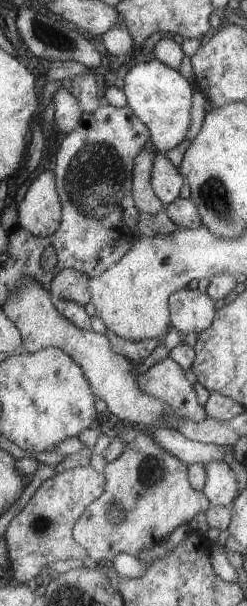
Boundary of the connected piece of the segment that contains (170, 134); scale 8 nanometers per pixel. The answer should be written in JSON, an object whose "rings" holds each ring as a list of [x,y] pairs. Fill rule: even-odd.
{"rings":[[[154,57],[142,62],[128,64],[122,74],[124,95],[127,106],[142,120],[150,130],[150,141],[159,152],[165,153],[178,145],[190,125],[190,99],[192,89],[178,70],[172,69]]]}

